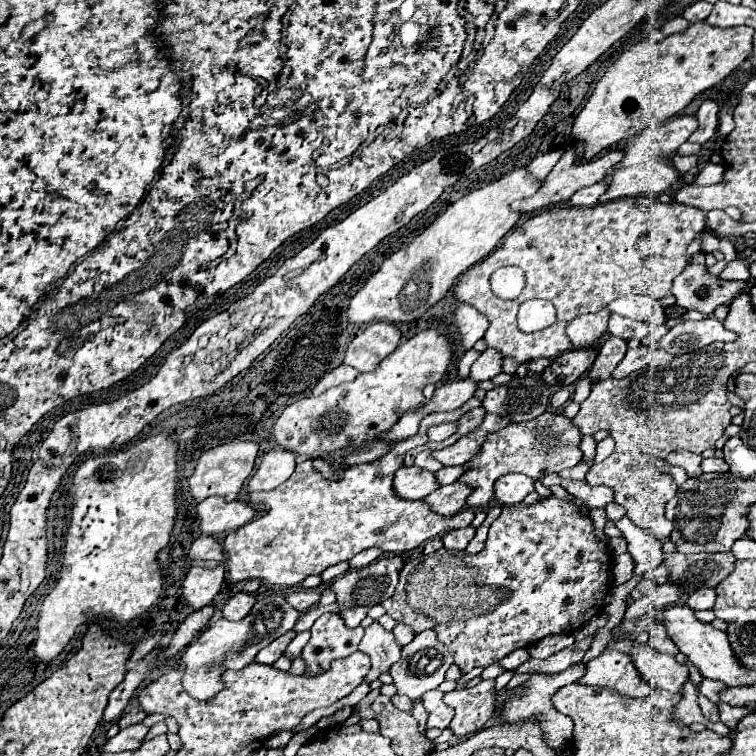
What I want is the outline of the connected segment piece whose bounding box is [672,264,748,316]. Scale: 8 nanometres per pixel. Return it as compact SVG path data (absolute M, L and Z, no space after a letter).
M692 264L682 274L678 274L672 286L672 294L678 298L678 306L710 316L716 306L732 302L736 294L746 290L748 282L722 282L716 276L706 274L704 268L706 266L702 264Z

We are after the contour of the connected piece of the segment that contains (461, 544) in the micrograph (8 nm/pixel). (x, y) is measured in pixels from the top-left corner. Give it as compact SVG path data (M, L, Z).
M474 526L446 532L446 534L442 536L444 548L448 548L448 550L464 550L464 548L468 546L468 542L474 538L474 534L476 534L476 528L474 528Z

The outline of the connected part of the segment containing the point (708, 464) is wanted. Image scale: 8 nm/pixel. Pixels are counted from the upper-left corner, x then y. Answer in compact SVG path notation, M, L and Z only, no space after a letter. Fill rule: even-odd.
M706 458L706 460L702 462L702 470L704 470L704 472L728 472L728 466L726 466L726 462L720 460L720 458Z

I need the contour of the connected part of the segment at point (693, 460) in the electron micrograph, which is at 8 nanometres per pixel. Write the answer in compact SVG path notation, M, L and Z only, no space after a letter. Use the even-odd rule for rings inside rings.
M672 452L666 456L666 462L668 464L676 464L676 466L682 466L686 470L688 476L698 476L702 474L700 470L700 462L702 462L702 456L700 454L692 454L692 452Z

